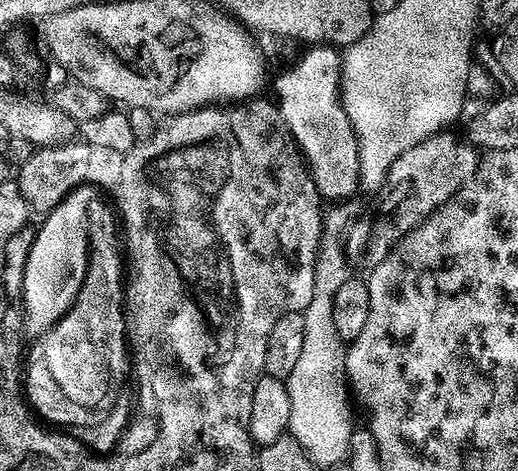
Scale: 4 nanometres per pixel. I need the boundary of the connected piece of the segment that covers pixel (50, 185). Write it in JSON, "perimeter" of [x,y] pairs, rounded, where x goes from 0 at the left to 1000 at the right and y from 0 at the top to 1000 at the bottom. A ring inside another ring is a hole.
{"perimeter":[[[160,299],[114,304],[110,312],[73,312],[37,348],[35,386],[42,418],[50,418],[56,442],[85,461],[100,448],[139,403],[162,391],[191,384],[193,369],[210,359],[212,325]]]}

